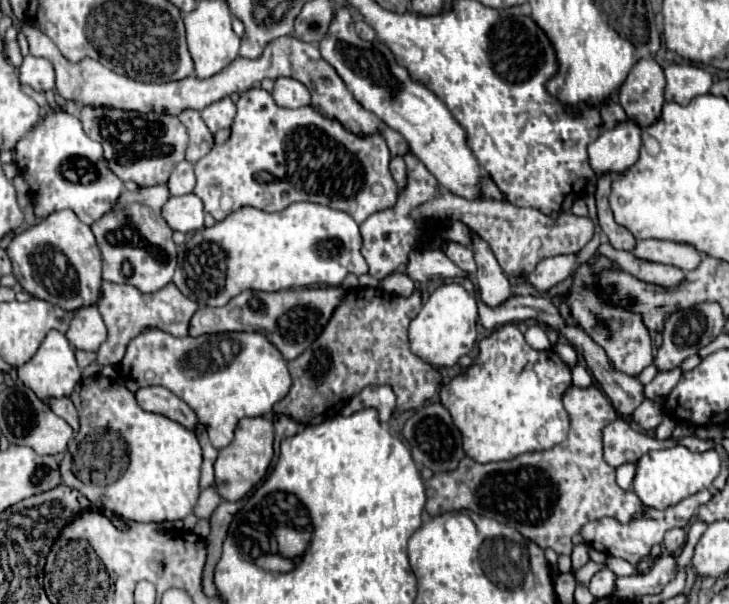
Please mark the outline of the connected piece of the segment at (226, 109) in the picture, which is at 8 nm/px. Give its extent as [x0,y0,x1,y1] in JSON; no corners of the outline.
[200,98,236,134]

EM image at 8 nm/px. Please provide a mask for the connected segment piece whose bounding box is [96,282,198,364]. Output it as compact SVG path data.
M102 282L102 296L98 298L96 308L100 310L108 326L108 338L98 348L98 362L100 364L120 364L122 356L126 354L128 342L140 332L144 332L144 328L158 328L172 336L186 336L188 322L192 314L198 310L198 304L186 298L172 282L154 294L142 294L140 290L128 284Z

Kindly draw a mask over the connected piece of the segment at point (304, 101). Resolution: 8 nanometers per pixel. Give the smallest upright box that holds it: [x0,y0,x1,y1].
[272,78,310,108]

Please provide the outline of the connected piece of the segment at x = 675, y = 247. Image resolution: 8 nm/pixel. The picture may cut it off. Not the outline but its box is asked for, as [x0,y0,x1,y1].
[634,240,702,272]

